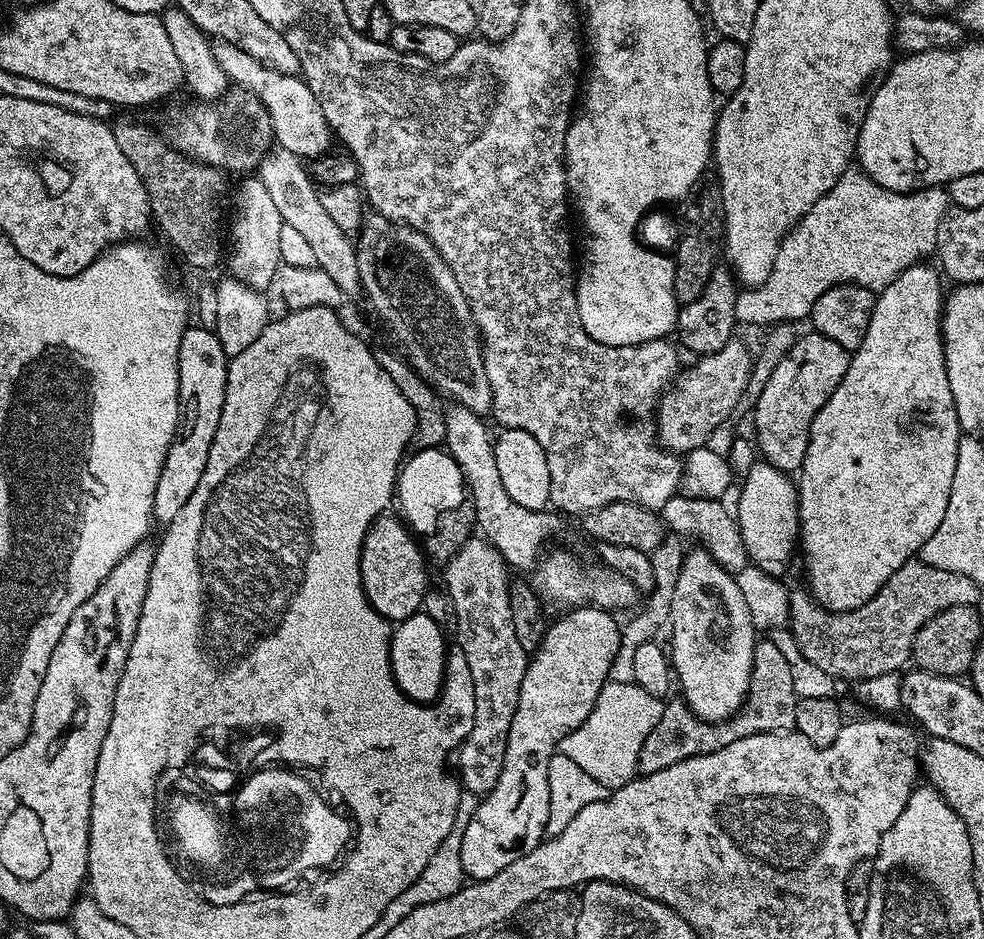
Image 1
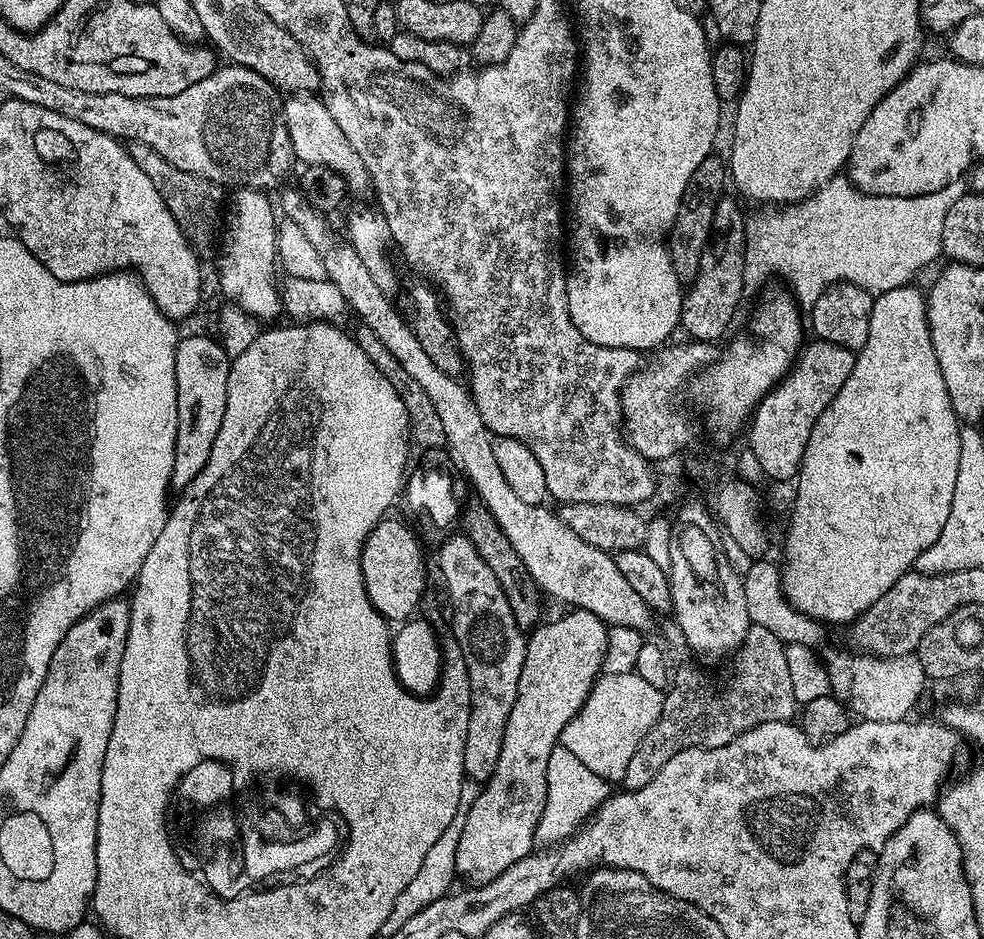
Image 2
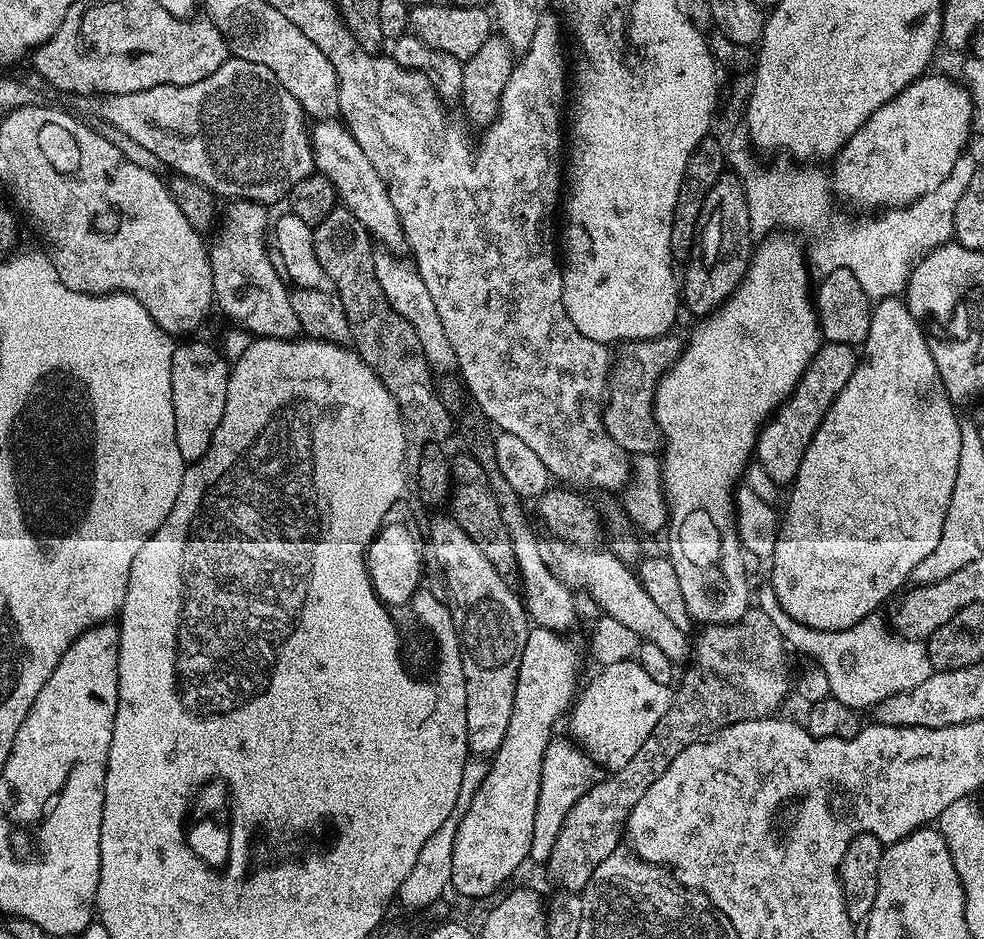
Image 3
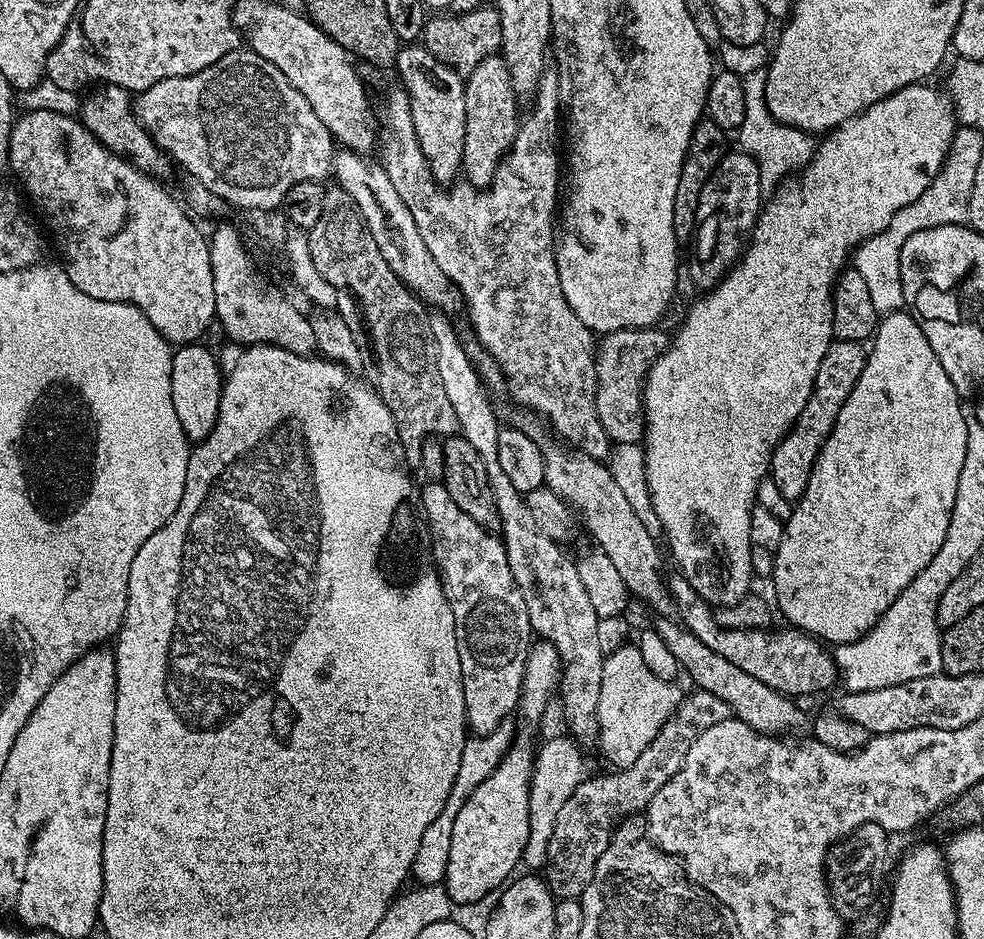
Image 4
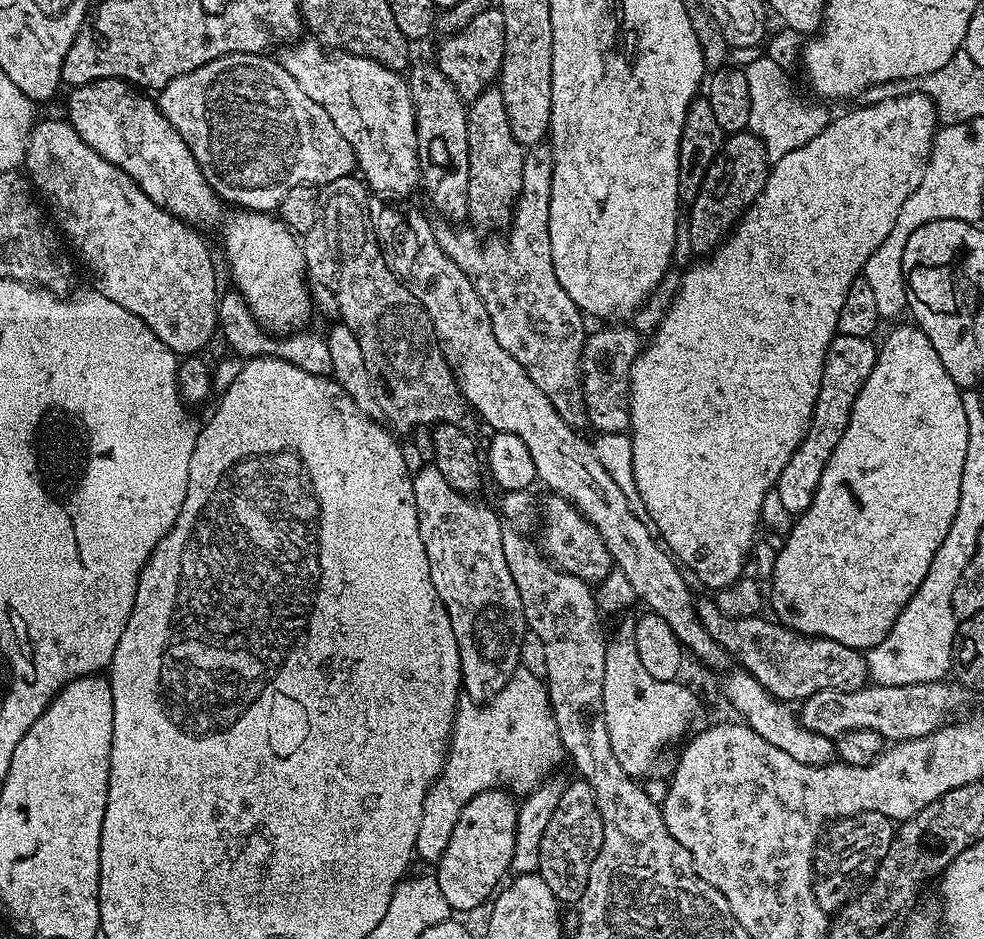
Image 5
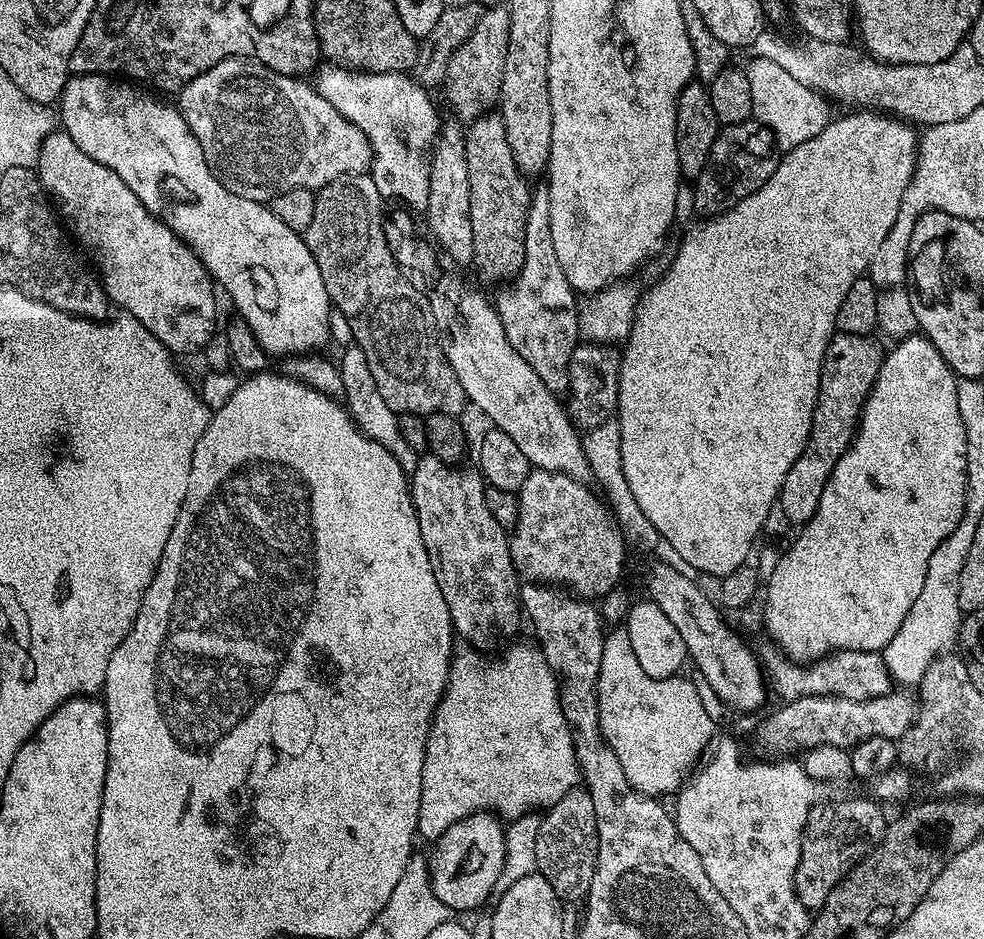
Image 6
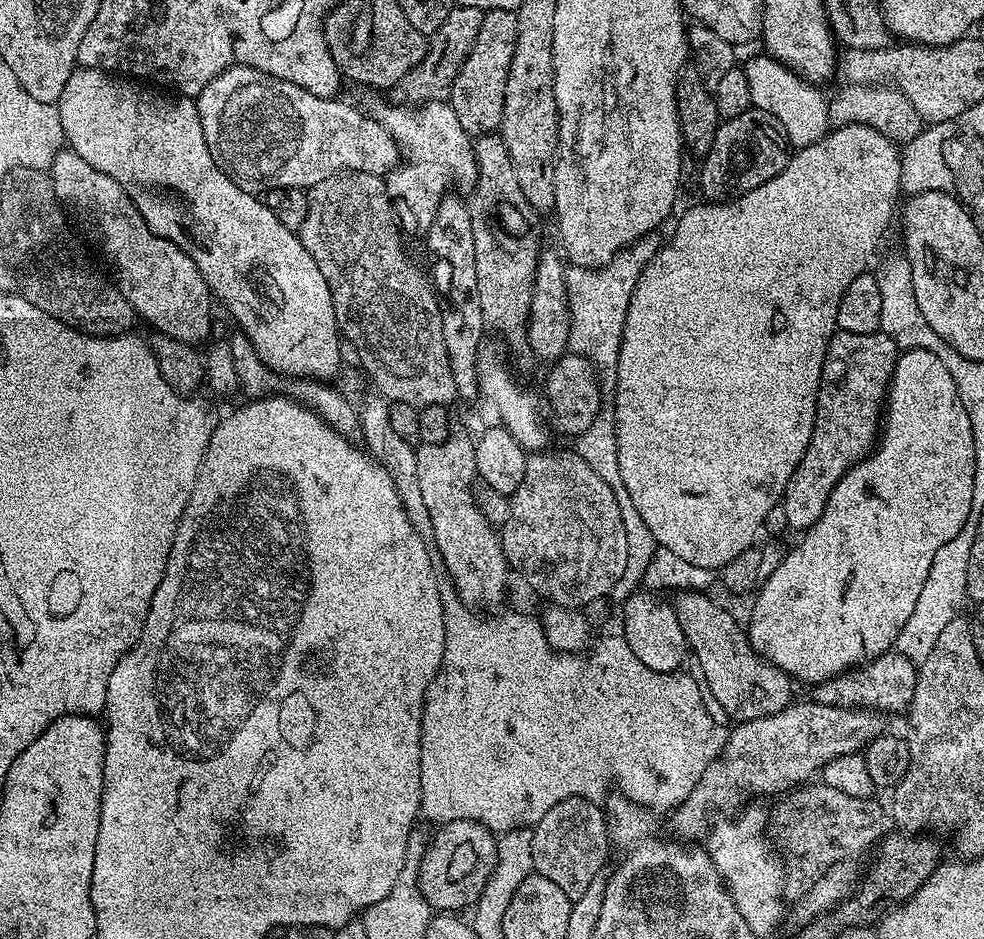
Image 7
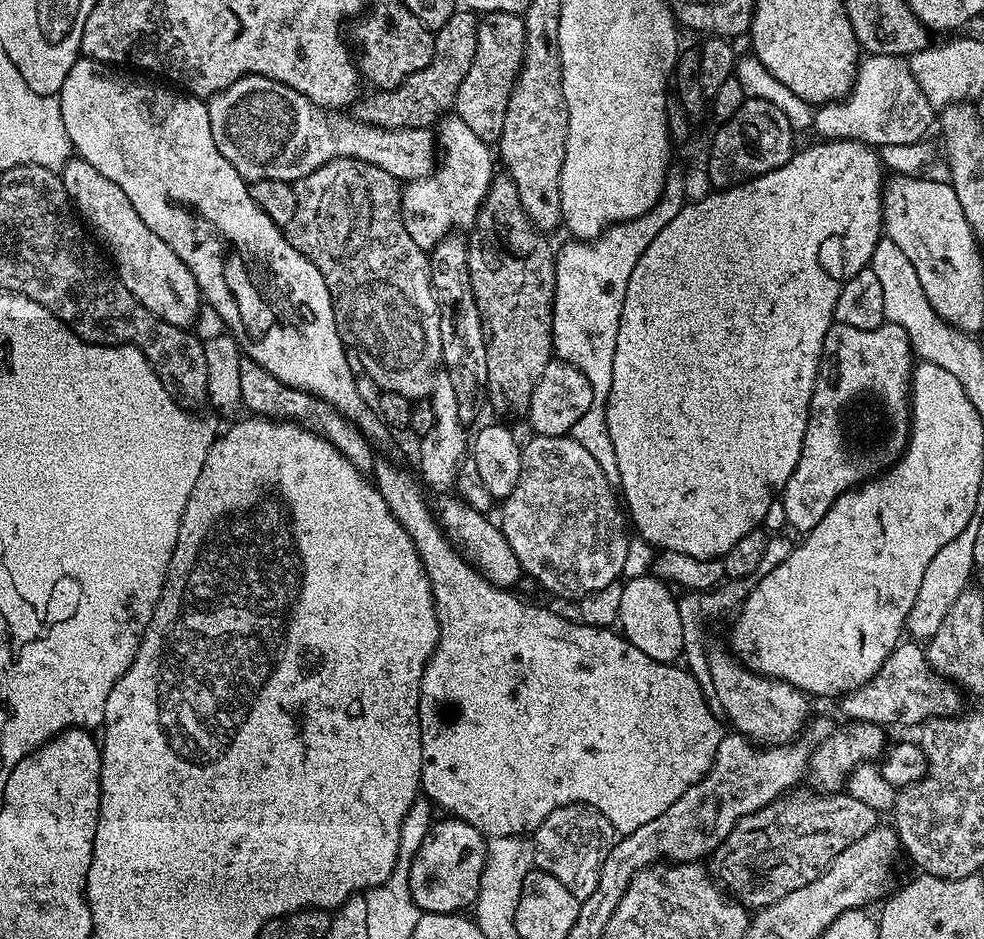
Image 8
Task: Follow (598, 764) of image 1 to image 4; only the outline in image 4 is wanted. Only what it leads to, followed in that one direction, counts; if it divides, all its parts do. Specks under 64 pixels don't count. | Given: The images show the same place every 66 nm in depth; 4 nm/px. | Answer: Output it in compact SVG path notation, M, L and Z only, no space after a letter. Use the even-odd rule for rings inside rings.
M635 643L624 644L605 655L602 692L598 698L598 748L610 763L617 764L617 769L625 770L638 762L642 750L654 742L658 730L674 714L682 699L682 692L676 686L673 681L658 678L658 674L650 674Z

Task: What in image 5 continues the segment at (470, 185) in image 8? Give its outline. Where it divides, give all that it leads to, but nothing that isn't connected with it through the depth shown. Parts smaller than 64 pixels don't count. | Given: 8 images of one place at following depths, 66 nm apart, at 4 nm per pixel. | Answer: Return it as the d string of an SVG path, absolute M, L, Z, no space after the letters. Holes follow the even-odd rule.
M311 38L285 48L278 56L280 65L312 101L330 114L338 134L350 142L365 185L380 198L400 198L396 196L408 196L415 188L417 191L421 178L416 153L416 104L407 79L370 58L329 50Z

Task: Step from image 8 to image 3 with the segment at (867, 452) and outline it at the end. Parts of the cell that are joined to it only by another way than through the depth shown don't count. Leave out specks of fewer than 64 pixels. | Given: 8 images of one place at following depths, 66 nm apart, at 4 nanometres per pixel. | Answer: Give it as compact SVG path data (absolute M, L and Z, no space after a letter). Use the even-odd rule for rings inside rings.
M825 343L814 354L792 397L761 428L754 456L776 484L788 486L795 480L798 466L802 466L802 456L806 454L818 426L822 426L826 410L830 410L834 398L842 394L842 386L850 382L850 374L854 374L857 363L858 352L853 345Z

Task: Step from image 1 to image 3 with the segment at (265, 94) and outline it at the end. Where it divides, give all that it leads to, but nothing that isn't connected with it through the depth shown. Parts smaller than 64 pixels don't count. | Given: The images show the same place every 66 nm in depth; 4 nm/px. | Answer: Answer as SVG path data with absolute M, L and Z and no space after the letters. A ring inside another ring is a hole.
M324 118L313 123L310 128L312 141L312 156L316 159L315 171L320 172L336 188L339 203L348 208L362 222L369 237L377 245L383 246L393 254L405 251L404 227L398 218L398 210L394 210L394 204L390 202L390 196L386 190L386 184L374 170L370 158L366 158L362 146L354 142L352 133L339 119Z

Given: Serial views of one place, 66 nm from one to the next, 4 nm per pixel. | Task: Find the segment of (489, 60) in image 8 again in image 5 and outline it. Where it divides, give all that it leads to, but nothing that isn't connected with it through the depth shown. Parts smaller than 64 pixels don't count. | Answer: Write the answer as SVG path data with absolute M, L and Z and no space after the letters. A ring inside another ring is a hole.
M489 6L477 14L462 30L445 35L436 52L434 63L437 68L450 78L454 90L458 90L461 100L471 102L478 98L487 88L497 83L502 58L506 50L506 18L498 6Z

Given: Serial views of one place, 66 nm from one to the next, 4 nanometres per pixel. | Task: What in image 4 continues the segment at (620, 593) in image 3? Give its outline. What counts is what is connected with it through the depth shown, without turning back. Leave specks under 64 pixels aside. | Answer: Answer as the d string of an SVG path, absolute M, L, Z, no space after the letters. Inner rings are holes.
M659 617L657 624L654 625L654 630L659 636L660 640L667 649L670 650L676 661L680 664L683 673L690 676L693 684L699 691L708 692L714 694L715 697L720 698L726 702L731 710L731 713L740 719L748 726L759 732L765 732L767 736L783 737L785 734L792 734L788 732L800 732L809 727L809 717L804 717L804 712L799 708L797 701L791 696L784 695L783 692L774 690L770 686L766 686L766 682L758 682L758 678L753 678L746 671L741 670L738 666L734 666L732 662L728 662L726 658L723 658L716 651L706 646L704 642L697 638L696 635L692 635L688 632L681 623L678 623L675 619L669 617Z

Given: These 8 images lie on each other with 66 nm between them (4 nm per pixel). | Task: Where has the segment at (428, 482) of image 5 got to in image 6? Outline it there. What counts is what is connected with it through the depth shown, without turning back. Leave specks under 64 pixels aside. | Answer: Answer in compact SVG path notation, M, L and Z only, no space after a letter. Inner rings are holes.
M431 454L421 455L417 459L410 470L410 487L418 530L422 530L422 542L426 546L426 554L430 554L434 578L438 578L438 590L442 590L442 598L446 598L455 635L459 639L461 636L464 642L477 650L483 649L483 644L504 646L519 630L520 620L522 624L520 584L516 580L518 571L511 558L509 533L496 521L494 514L490 514L490 506L486 506L484 477L475 467L460 467L464 466L447 464L442 462L442 458Z

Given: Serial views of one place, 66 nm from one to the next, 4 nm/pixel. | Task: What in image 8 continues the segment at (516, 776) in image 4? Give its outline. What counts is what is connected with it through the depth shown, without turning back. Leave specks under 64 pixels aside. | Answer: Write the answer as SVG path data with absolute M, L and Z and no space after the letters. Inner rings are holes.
M437 819L433 823L432 829L426 834L426 842L422 842L410 866L410 894L421 913L460 914L471 909L475 905L478 886L482 882L488 849L486 837L465 820L443 819Z

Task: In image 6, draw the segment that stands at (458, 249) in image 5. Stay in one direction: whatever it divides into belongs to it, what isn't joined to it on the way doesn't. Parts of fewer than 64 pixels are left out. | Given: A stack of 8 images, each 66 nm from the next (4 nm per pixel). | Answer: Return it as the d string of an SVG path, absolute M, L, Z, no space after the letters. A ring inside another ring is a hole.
M540 186L540 189L532 192L532 204L528 207L528 221L524 227L524 264L515 279L505 288L508 289L500 297L495 297L494 307L506 330L510 346L514 346L514 350L518 350L518 354L522 354L526 362L530 362L530 366L538 374L538 378L546 382L548 389L557 394L567 393L570 354L574 354L576 345L581 339L580 314L577 293L570 286L566 274L562 274L562 266L558 266L558 254L554 254L554 242L550 238L547 187Z

